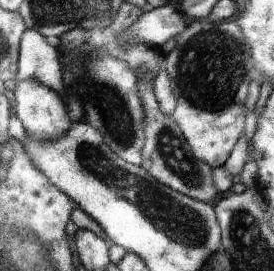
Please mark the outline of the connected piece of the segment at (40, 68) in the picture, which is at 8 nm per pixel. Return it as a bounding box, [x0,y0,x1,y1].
[17,29,68,99]

